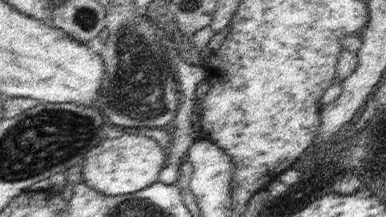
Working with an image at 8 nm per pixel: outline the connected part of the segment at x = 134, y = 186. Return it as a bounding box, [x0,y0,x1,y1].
[82,134,167,196]

